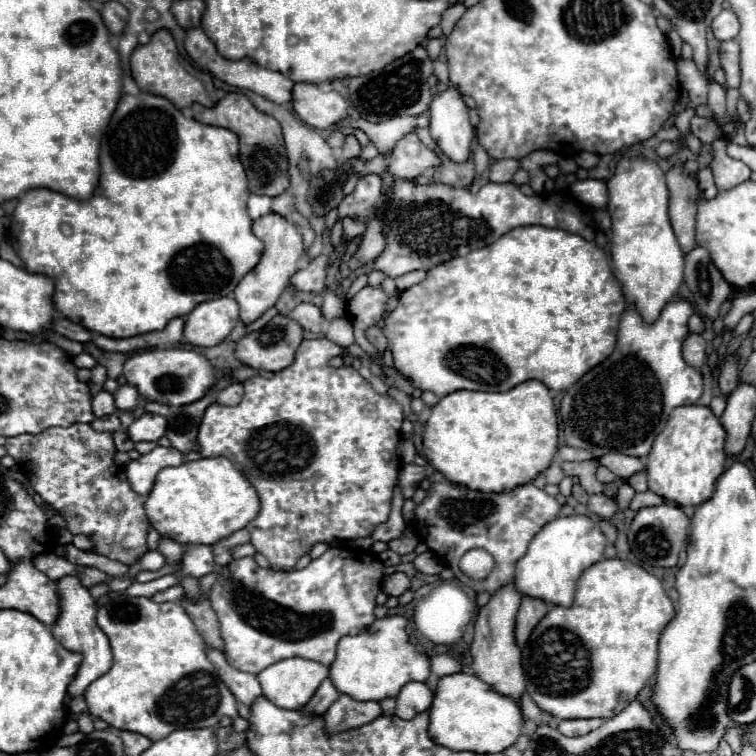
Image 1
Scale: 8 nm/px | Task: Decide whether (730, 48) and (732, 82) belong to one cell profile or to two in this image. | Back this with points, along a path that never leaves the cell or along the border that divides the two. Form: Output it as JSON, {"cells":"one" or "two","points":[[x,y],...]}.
{"cells":"one","points":[[728,64]]}

